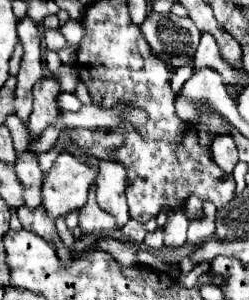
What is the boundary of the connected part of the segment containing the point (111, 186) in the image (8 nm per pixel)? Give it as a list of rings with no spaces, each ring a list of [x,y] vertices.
[[[101,161],[95,177],[97,203],[103,211],[111,213],[121,229],[129,221],[129,209],[125,199],[125,167],[113,161]]]

